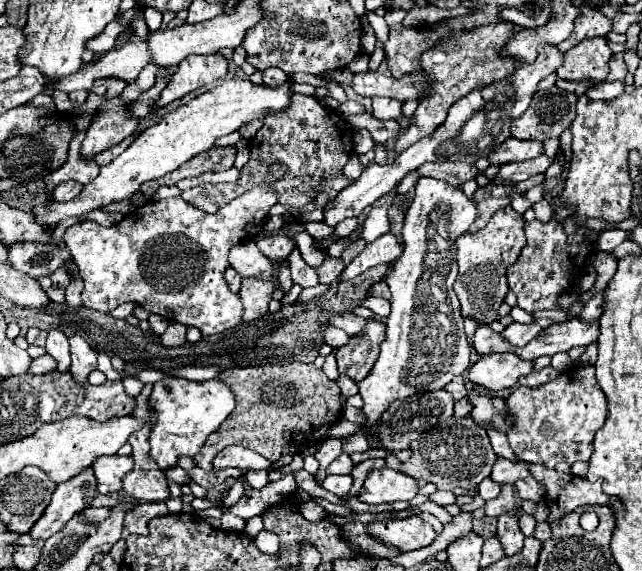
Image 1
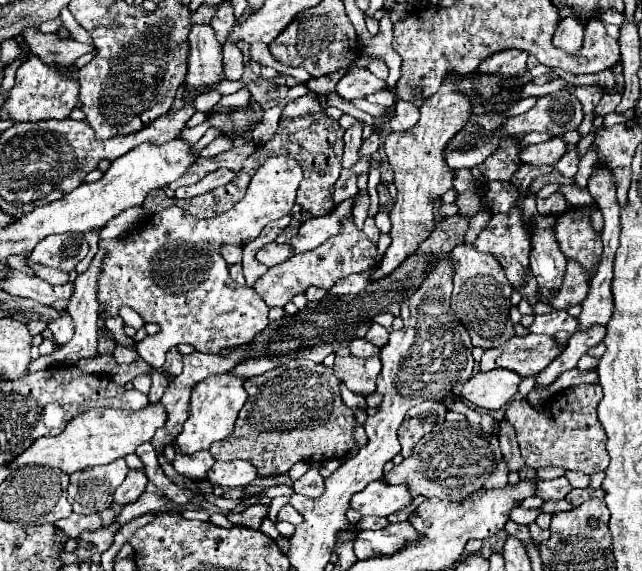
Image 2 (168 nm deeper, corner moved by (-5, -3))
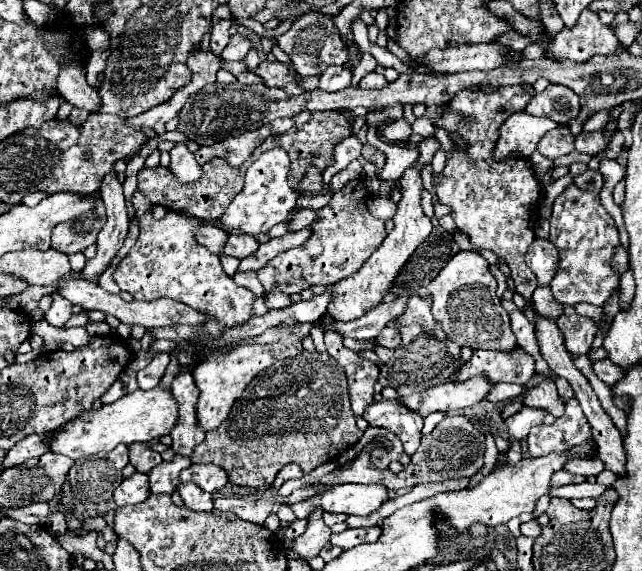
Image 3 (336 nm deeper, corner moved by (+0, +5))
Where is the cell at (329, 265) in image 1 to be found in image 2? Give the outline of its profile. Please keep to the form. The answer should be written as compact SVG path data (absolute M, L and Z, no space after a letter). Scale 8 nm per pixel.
M344 218L342 230L338 236L328 238L324 244L320 244L312 252L296 254L296 256L288 258L286 262L278 264L274 268L268 268L268 272L260 280L256 280L254 290L262 296L262 300L268 306L282 306L284 308L296 294L306 292L310 286L324 288L328 292L340 278L370 270L376 264L376 256L378 256L376 242L368 240L366 234L354 226L354 218Z

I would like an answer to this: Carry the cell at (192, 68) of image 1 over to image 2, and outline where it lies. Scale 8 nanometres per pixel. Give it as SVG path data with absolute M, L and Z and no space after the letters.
M228 42L224 48L224 76L226 80L240 80L242 72L244 72L244 56L240 52L240 48L232 42Z

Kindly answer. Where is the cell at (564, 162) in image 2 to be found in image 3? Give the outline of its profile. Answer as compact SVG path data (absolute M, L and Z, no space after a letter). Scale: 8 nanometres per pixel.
M581 132L575 138L575 150L577 152L583 152L583 154L589 154L589 156L595 156L605 146L607 146L607 140L603 140L601 132L589 132L589 134L587 132Z

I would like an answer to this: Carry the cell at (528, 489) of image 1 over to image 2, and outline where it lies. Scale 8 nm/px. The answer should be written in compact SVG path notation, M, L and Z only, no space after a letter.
M556 478L556 480L540 480L540 488L536 494L544 500L562 500L570 490L572 486L566 478Z

